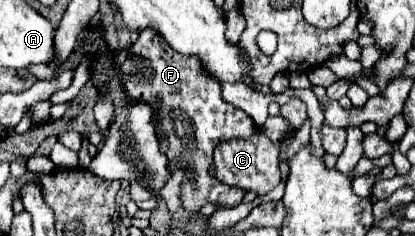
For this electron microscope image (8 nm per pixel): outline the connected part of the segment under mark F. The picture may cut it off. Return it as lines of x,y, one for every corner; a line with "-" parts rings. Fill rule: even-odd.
146,27
128,49
128,59
122,65
122,83
132,101
154,103
158,97
162,99
158,121
164,127
164,139
160,149
170,157
170,169
174,171
176,163
180,163
182,169
188,171
190,161
194,163
196,183
184,179
182,207
188,213
196,213
206,203
218,203
224,209
236,207
242,201
244,191
222,185
208,175
208,167
212,163
212,151
220,139
248,137
254,131
254,121
242,109
236,109
220,97
220,85
216,79
202,75
200,61
192,55
180,55
166,45
154,27

